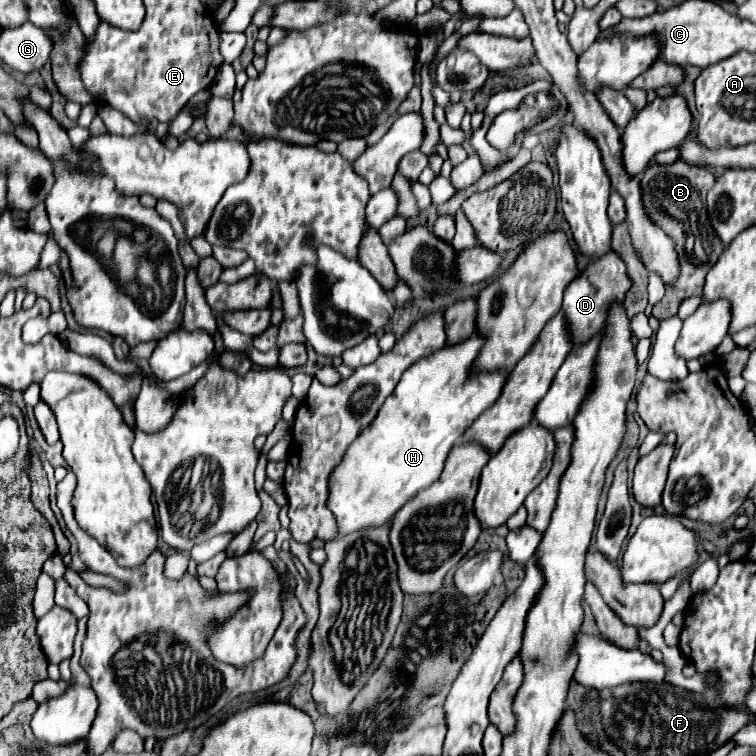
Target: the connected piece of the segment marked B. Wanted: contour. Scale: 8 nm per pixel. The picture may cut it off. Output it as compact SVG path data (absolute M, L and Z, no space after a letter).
M681 160L665 166L651 162L649 168L643 172L641 192L643 192L645 210L649 212L649 218L675 242L675 250L679 258L677 280L671 286L667 286L663 300L653 306L653 316L657 320L673 316L683 298L701 296L705 276L711 270L711 266L715 266L715 262L723 252L723 244L717 238L717 234L713 230L711 232L703 230L703 226L707 224L705 194L713 184L715 184L715 178L707 168L689 166Z

